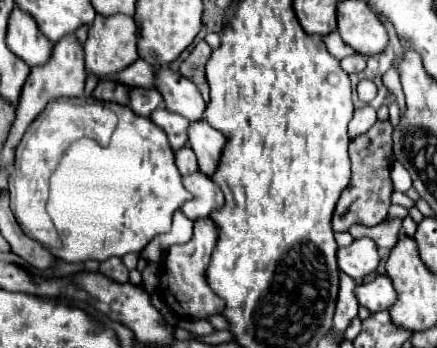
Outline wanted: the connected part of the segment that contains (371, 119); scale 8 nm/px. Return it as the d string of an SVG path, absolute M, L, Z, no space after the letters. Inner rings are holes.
M366 105L364 109L358 109L354 113L350 125L348 125L348 137L350 137L350 141L352 141L352 137L366 133L374 123L376 123L376 111L370 105Z

